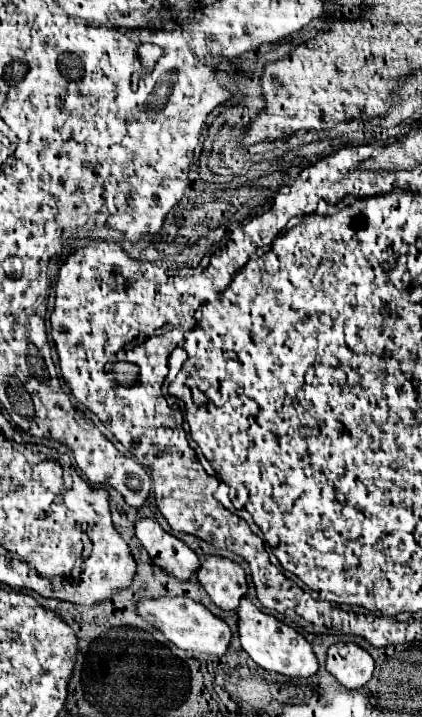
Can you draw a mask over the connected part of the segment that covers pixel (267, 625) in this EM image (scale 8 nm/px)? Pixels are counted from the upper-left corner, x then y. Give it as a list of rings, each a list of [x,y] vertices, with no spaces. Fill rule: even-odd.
[[[249,599],[239,603],[239,639],[247,655],[265,671],[281,673],[287,677],[313,677],[317,673],[317,657],[309,645],[309,641],[297,633],[293,627],[277,621],[271,615],[265,615],[257,609]]]

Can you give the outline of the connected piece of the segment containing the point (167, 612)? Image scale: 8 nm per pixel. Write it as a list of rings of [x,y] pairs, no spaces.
[[[161,597],[161,599],[141,599],[137,603],[137,613],[153,623],[159,631],[165,633],[169,641],[173,641],[179,649],[185,651],[199,651],[215,657],[223,657],[231,643],[231,629],[229,625],[215,617],[203,603],[197,603],[189,597]]]

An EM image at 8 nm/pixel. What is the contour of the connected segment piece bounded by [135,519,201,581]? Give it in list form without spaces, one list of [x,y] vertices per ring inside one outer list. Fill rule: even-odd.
[[[139,519],[135,535],[149,553],[153,565],[177,579],[191,579],[199,571],[199,557],[177,537],[163,531],[155,519]]]

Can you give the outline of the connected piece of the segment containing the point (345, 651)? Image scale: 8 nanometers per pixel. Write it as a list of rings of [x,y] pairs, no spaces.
[[[337,643],[329,647],[327,671],[345,687],[359,689],[373,675],[373,657],[355,643]]]

